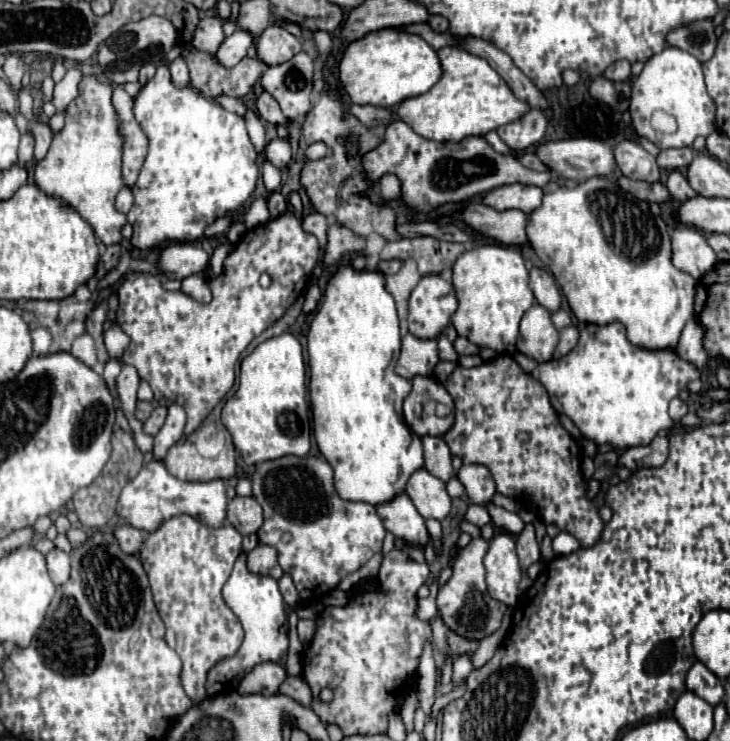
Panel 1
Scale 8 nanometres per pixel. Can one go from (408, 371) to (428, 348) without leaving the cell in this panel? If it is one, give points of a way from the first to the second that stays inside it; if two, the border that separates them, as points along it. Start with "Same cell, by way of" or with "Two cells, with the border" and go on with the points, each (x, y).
Same cell, by way of (413, 356)

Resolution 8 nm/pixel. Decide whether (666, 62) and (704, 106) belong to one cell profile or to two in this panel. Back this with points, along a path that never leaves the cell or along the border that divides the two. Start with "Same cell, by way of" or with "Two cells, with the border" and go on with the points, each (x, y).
Same cell, by way of (678, 64), (681, 89)

